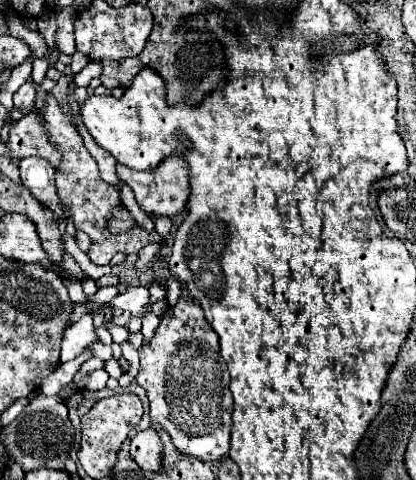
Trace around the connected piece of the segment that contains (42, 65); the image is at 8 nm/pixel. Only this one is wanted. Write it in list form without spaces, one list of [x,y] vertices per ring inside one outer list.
[[[43,57],[43,60],[35,60],[32,67],[31,78],[38,83],[41,83],[45,78],[45,73],[48,70],[48,58]]]

